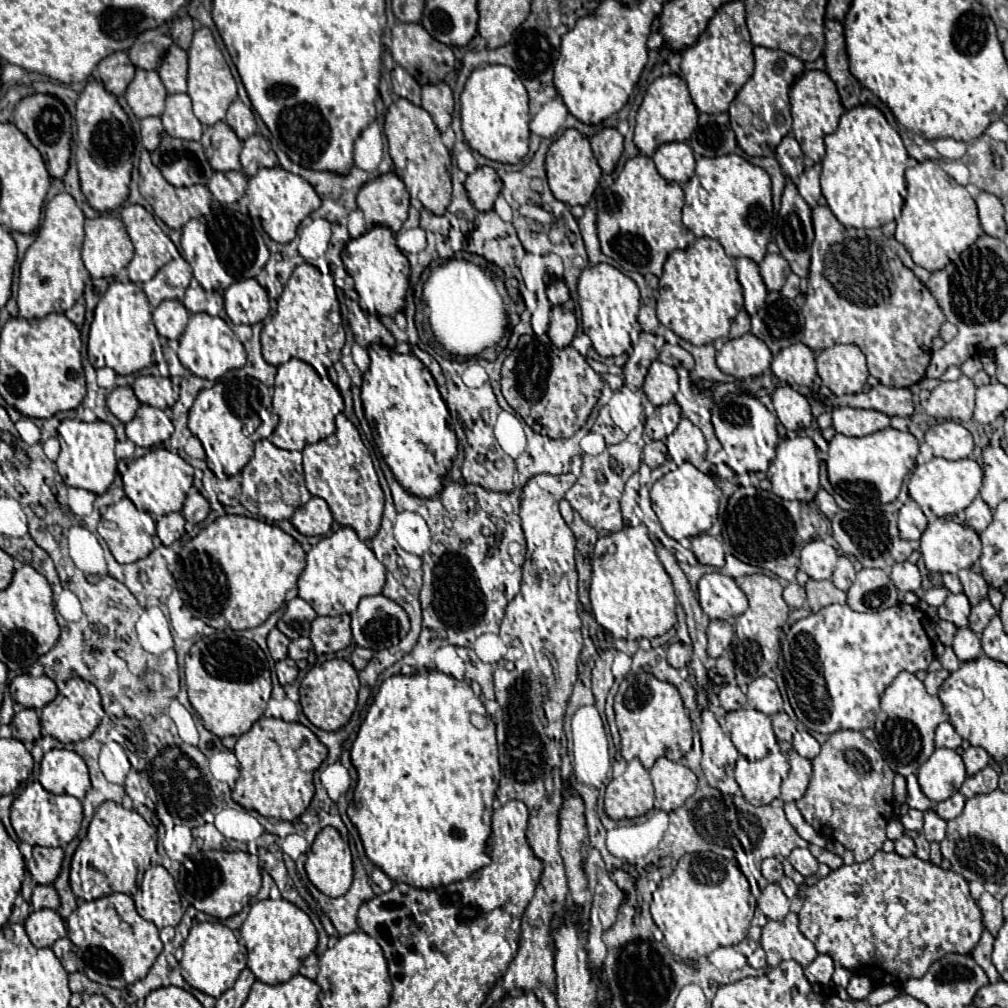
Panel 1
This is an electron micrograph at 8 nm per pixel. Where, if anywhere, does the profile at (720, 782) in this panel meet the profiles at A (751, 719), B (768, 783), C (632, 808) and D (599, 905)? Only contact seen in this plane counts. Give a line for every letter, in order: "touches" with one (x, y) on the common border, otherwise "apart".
A: touches (730, 739)
B: touches (734, 774)
C: apart
D: apart

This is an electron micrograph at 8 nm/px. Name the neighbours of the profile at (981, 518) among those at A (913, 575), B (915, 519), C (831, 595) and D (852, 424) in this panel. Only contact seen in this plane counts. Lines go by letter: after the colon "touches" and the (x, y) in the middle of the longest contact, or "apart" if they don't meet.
A: apart
B: apart
C: apart
D: apart

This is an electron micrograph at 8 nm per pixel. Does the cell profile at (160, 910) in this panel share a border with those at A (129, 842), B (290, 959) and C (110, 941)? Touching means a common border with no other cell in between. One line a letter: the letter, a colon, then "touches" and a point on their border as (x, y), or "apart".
A: touches (141, 878)
B: apart
C: touches (141, 916)

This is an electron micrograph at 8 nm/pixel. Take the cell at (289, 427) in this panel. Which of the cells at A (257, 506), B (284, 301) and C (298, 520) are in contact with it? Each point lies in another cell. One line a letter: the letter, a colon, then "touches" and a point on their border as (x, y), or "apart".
A: touches (283, 448)
B: touches (295, 358)
C: apart

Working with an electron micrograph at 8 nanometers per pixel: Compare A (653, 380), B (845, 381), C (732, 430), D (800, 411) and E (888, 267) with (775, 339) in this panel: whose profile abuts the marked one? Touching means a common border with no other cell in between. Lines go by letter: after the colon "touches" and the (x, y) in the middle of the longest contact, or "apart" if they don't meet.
A: apart
B: apart
C: apart
D: apart
E: touches (804, 322)

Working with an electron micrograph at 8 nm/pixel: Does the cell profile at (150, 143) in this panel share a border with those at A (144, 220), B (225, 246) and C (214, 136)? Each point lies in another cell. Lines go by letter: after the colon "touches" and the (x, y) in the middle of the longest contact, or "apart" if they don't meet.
A: apart
B: apart
C: apart

